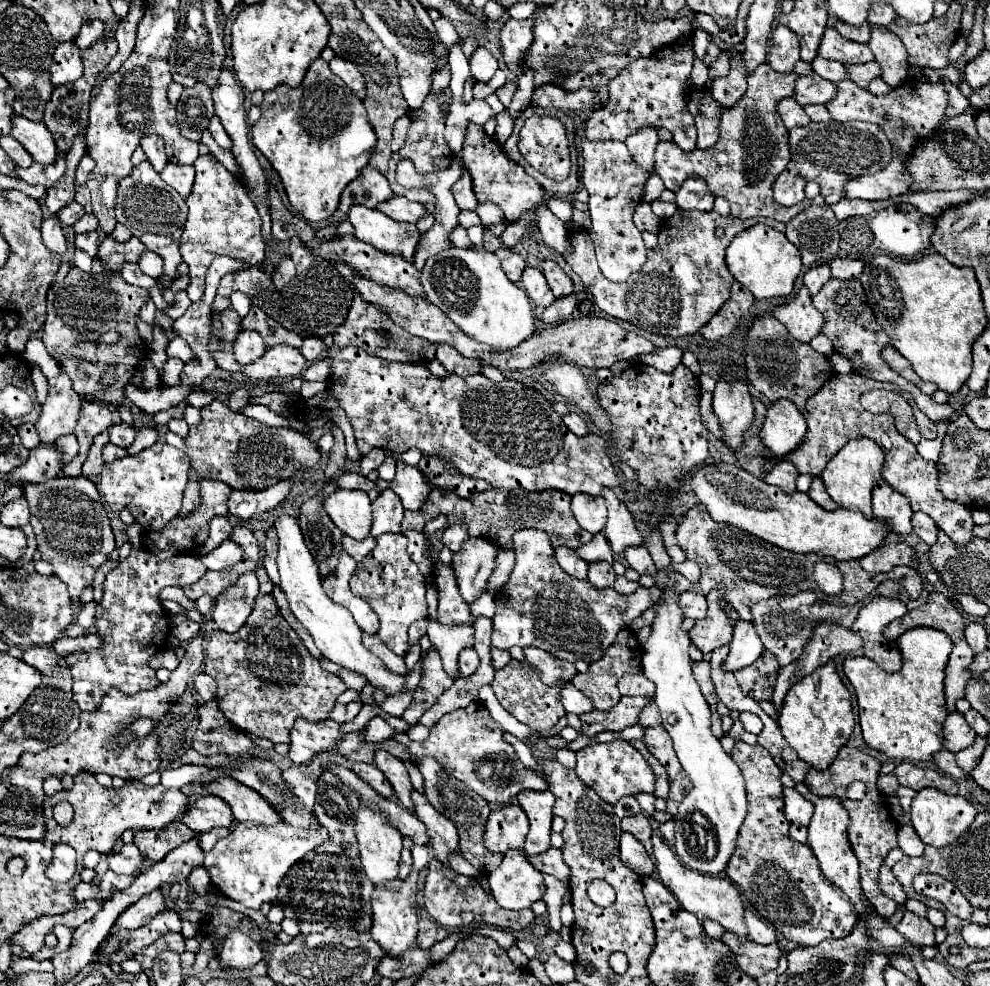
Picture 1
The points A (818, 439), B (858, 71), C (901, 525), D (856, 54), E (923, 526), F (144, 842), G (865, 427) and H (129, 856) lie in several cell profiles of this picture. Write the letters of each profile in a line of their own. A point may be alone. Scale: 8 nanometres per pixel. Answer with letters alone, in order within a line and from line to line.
A G
B
C
D
E
F
H

